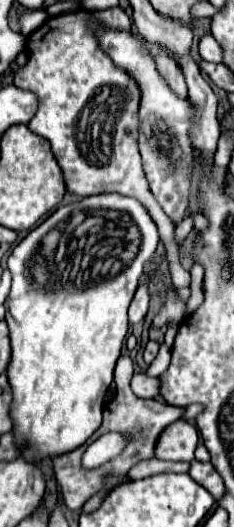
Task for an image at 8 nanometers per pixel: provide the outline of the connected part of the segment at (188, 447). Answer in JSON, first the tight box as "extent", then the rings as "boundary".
{"extent":[155,419,199,461],"boundary":[[[179,419],[173,425],[167,425],[165,433],[161,433],[155,457],[167,461],[193,461],[197,441],[199,441],[197,429],[185,419]]]}

